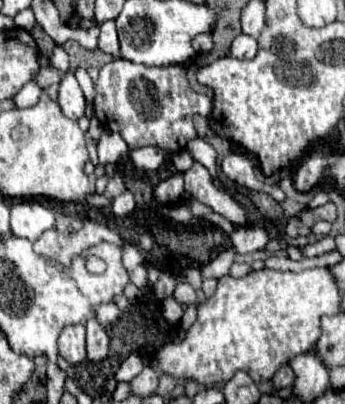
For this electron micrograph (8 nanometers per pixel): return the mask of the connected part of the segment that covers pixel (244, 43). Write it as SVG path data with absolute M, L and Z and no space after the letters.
M239 35L231 43L231 57L237 59L253 59L257 53L257 41L249 35Z

